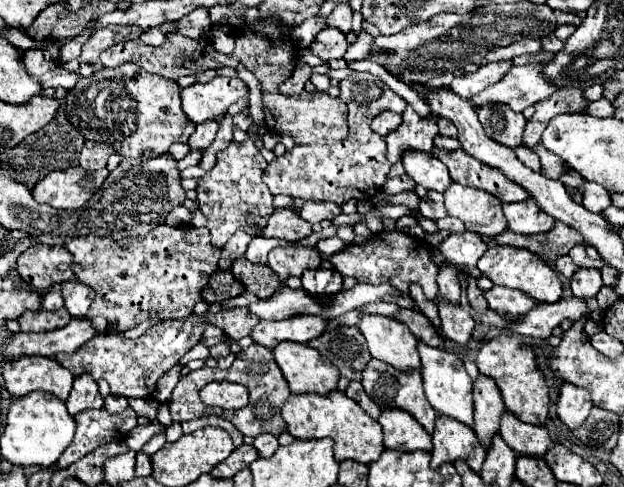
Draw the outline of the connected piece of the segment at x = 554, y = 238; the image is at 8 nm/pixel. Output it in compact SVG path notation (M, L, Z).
M555 221L555 227L551 229L551 233L521 235L521 233L511 233L511 229L507 229L503 235L497 237L497 243L525 247L525 249L537 253L539 257L555 261L557 257L567 255L573 245L583 243L583 237L579 235L579 231L571 229L569 225L563 225L561 221Z

